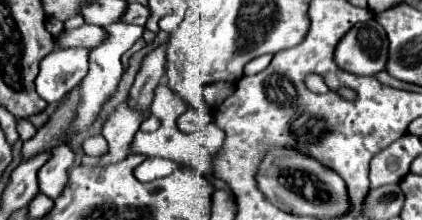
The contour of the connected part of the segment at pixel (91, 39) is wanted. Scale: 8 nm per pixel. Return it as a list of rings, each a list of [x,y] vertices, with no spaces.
[[[82,25],[78,29],[64,29],[58,37],[58,47],[68,49],[68,47],[96,47],[106,39],[106,33],[102,27],[96,25]]]

